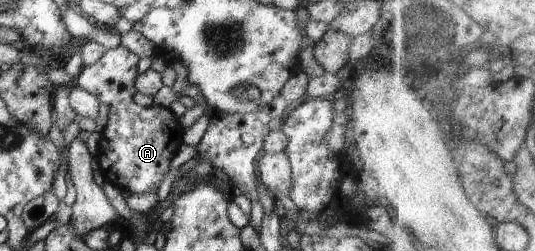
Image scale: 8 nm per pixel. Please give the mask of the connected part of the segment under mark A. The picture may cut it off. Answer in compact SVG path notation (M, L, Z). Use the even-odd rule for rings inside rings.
M123 45L107 49L95 64L83 67L75 76L75 84L96 96L103 104L109 104L109 119L101 132L95 159L104 180L131 194L158 192L159 184L169 172L171 159L183 144L183 125L171 109L152 104L148 107L133 101L134 85L138 75L139 55Z

